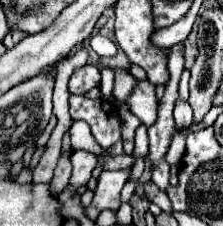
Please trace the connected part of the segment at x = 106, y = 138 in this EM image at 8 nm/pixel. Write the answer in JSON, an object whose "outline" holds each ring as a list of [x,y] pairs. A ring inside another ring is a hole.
{"outline":[[[70,96],[70,116],[74,120],[84,120],[86,124],[90,124],[92,134],[102,148],[108,148],[122,138],[122,120],[118,115],[118,110],[112,106],[112,102],[106,102],[102,98],[92,100],[88,96]]]}

